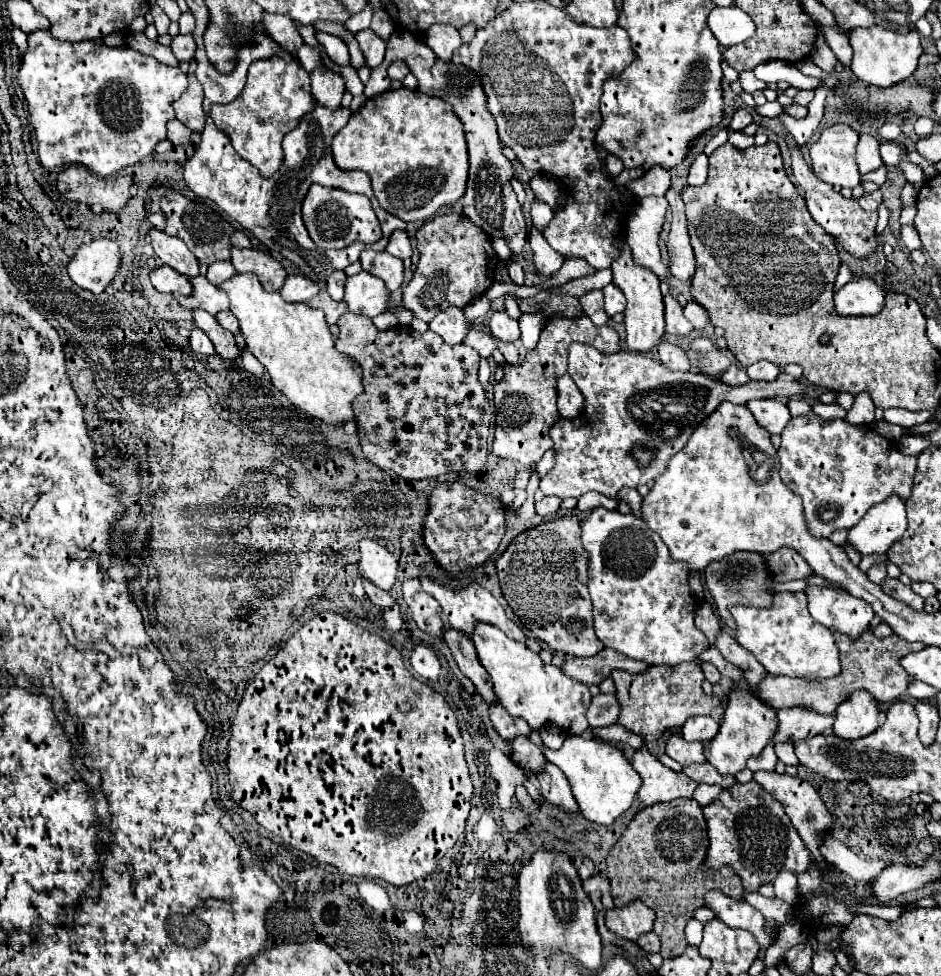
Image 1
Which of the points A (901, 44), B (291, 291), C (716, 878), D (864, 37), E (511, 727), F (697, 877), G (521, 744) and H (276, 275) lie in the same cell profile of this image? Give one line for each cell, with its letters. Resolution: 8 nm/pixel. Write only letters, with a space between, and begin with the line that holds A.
A D
B
C F
E
G
H

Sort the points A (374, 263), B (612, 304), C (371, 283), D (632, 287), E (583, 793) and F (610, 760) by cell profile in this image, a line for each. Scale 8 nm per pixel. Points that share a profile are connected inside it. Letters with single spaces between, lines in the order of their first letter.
A
B
C
D
E F

